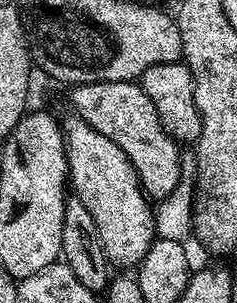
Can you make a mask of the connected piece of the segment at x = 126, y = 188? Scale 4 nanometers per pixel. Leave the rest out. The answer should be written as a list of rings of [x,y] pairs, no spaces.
[[[68,112],[62,118],[62,129],[66,135],[64,151],[68,157],[68,180],[74,197],[86,204],[86,212],[94,216],[94,224],[98,224],[98,236],[102,240],[102,248],[106,252],[109,263],[116,268],[135,268],[146,256],[150,244],[154,241],[154,206],[140,186],[140,177],[131,160],[114,144],[114,140],[102,136],[102,132],[94,132],[86,120],[82,120],[75,112]]]

